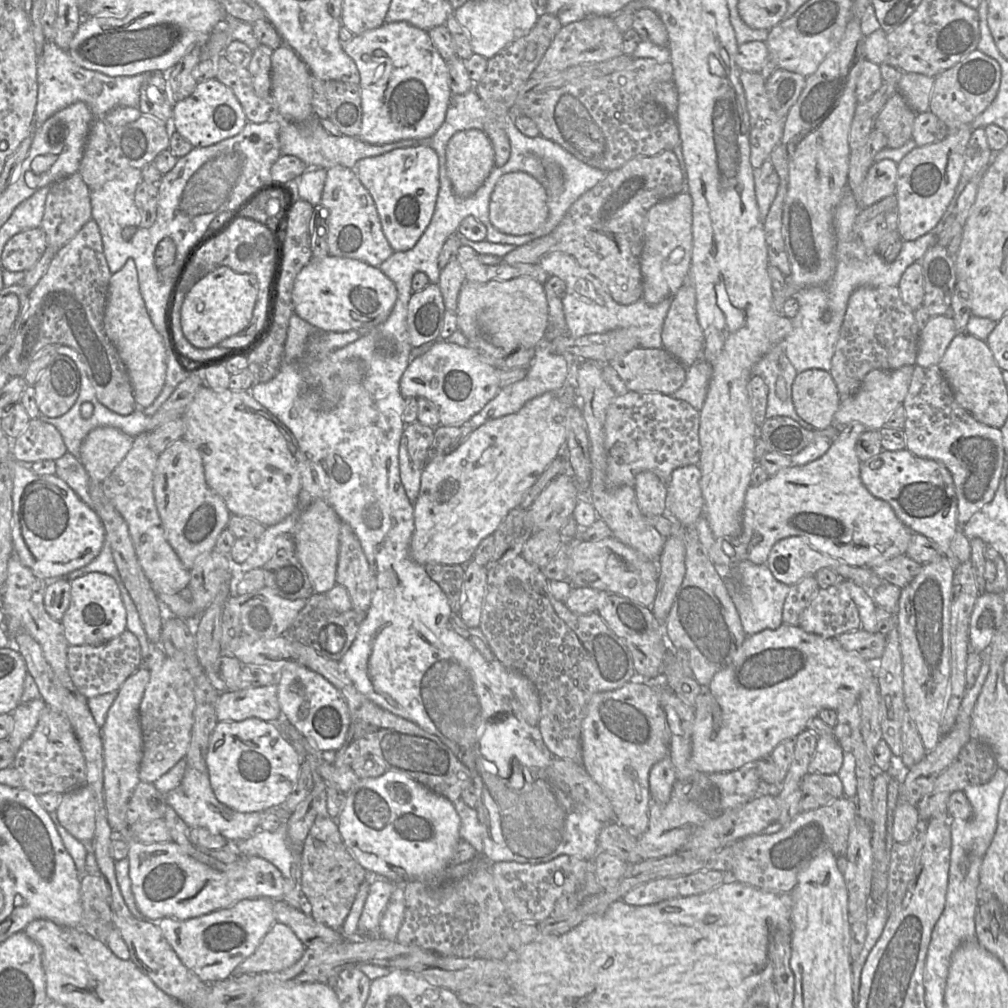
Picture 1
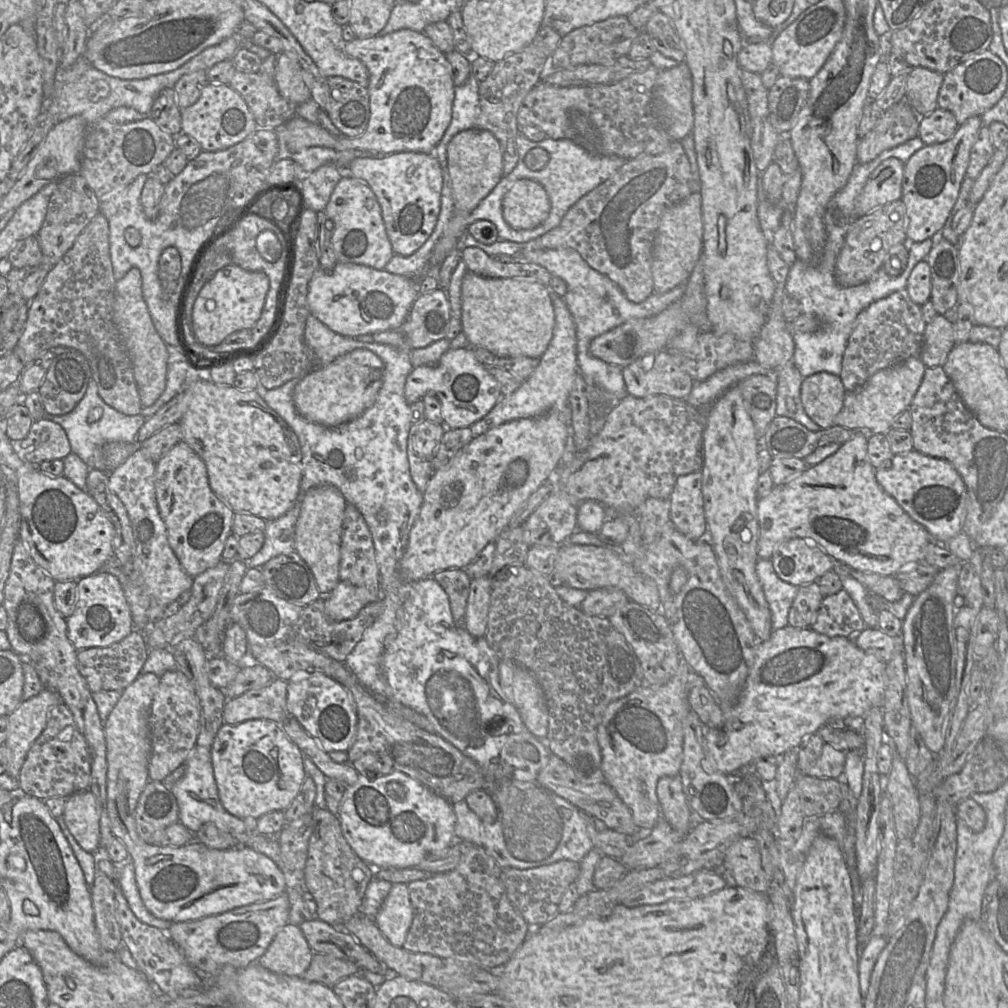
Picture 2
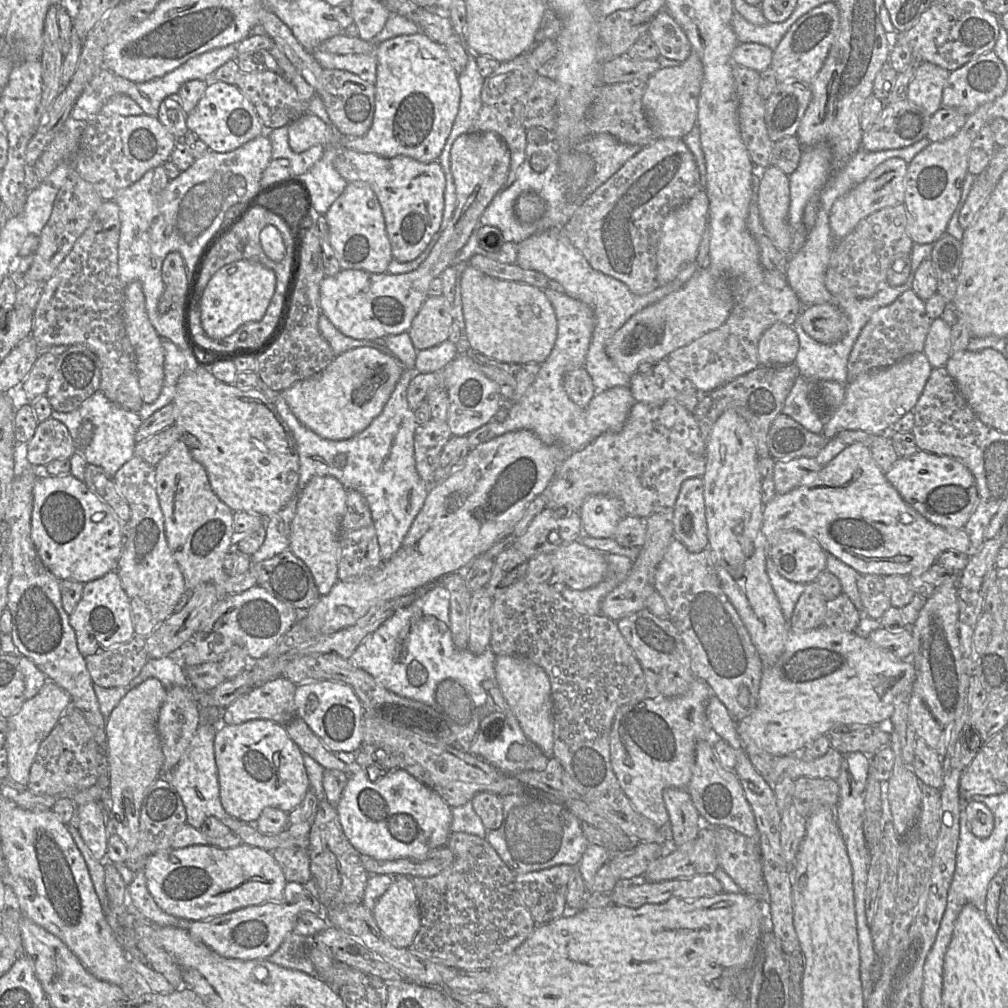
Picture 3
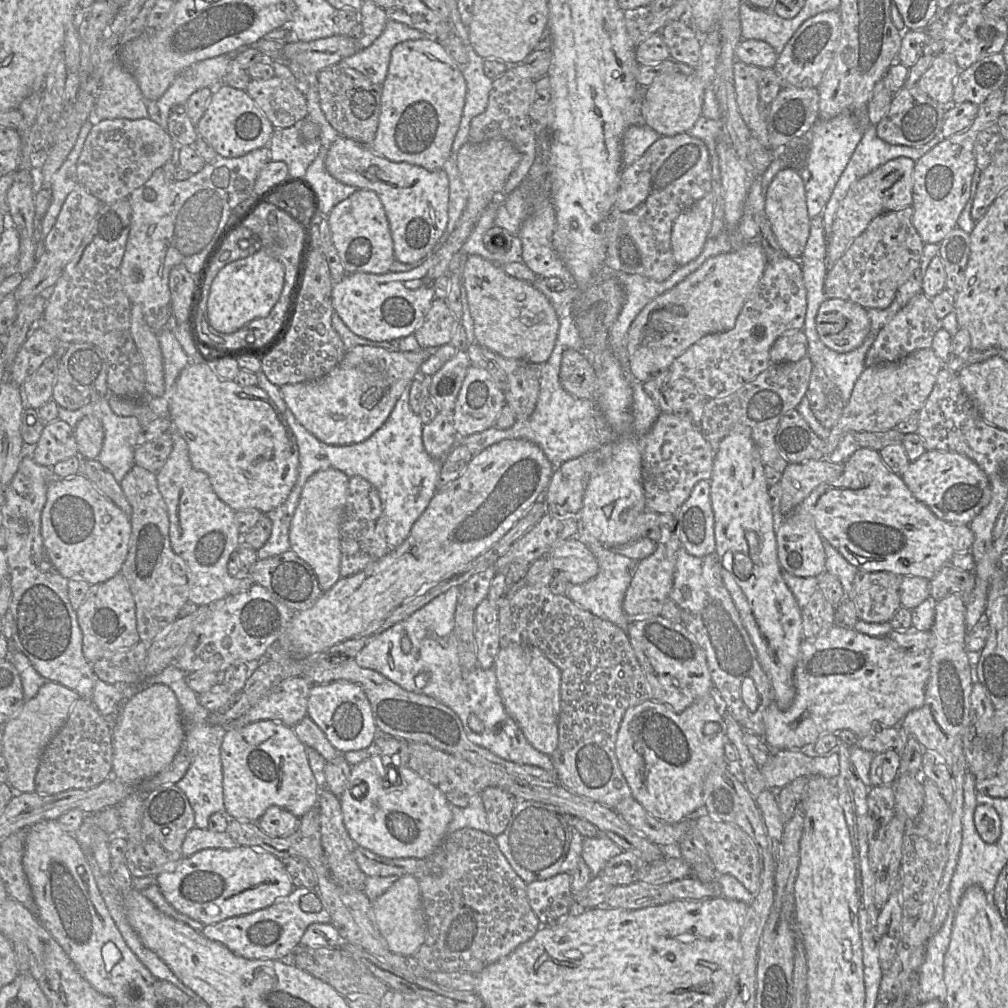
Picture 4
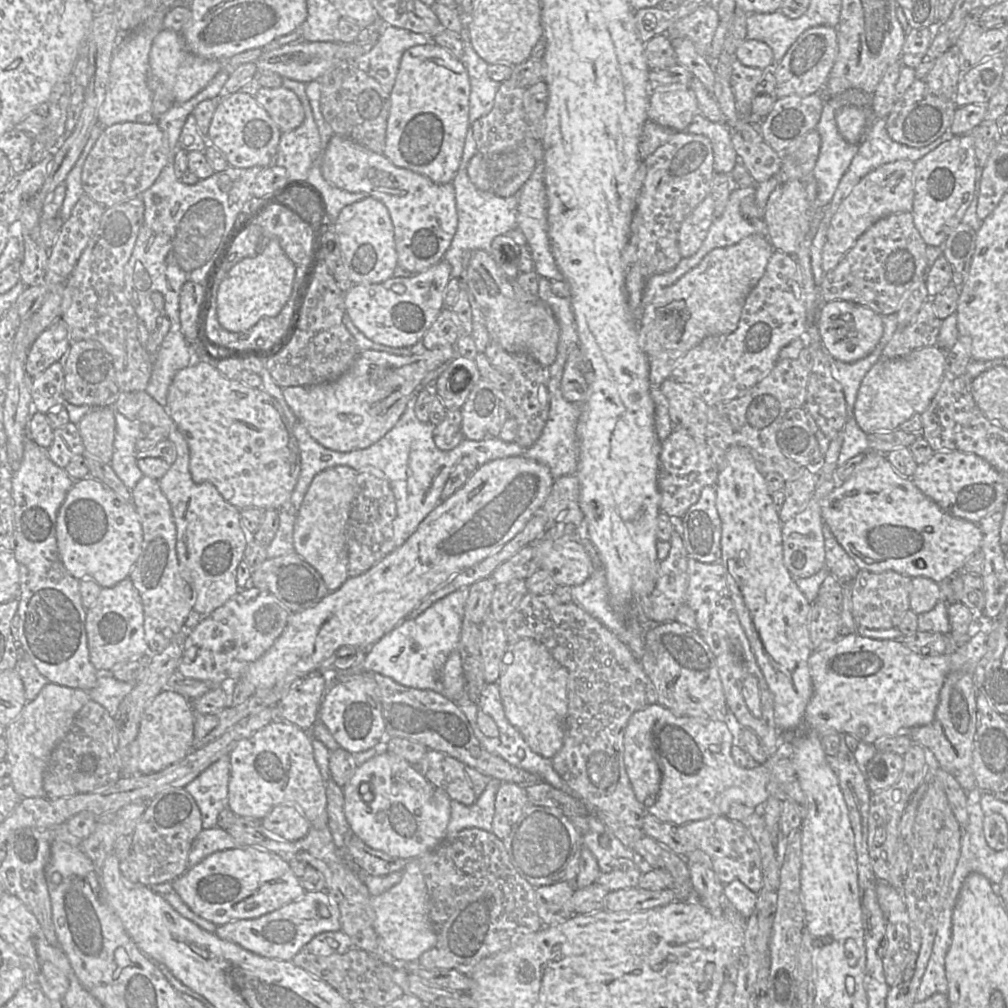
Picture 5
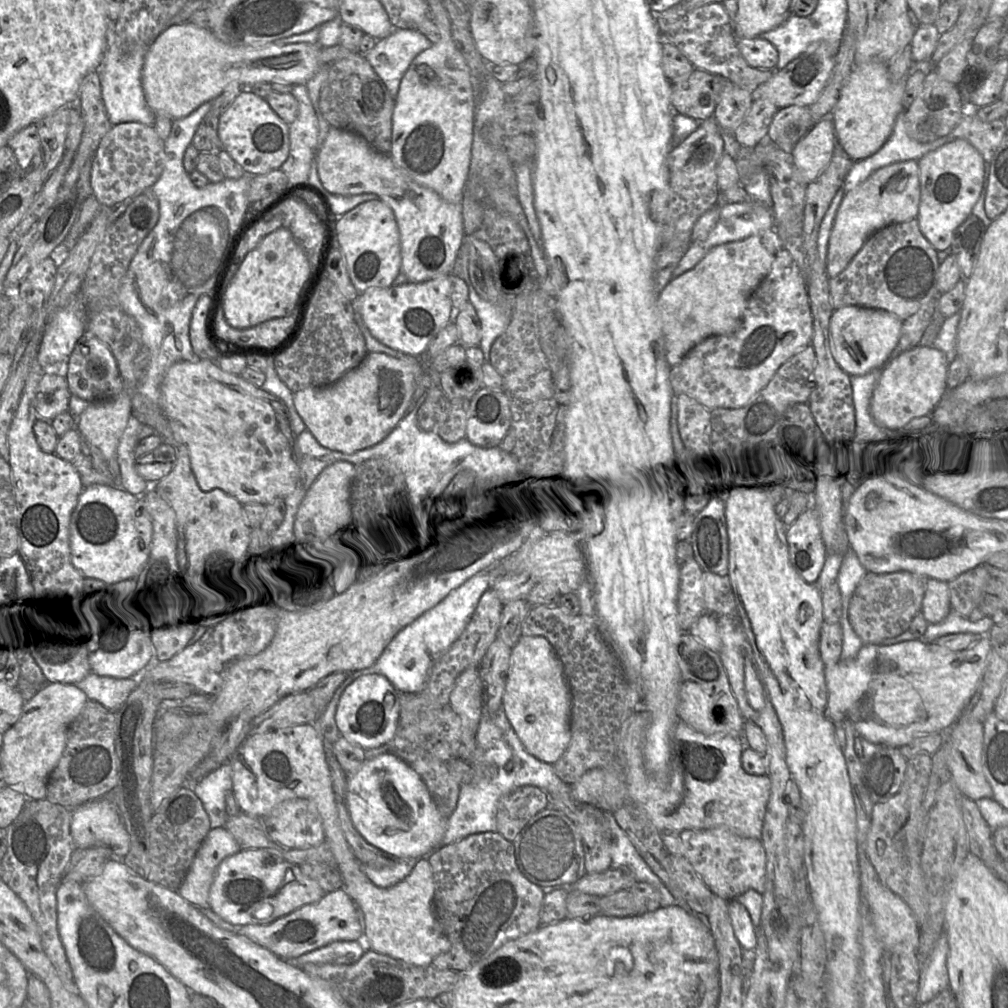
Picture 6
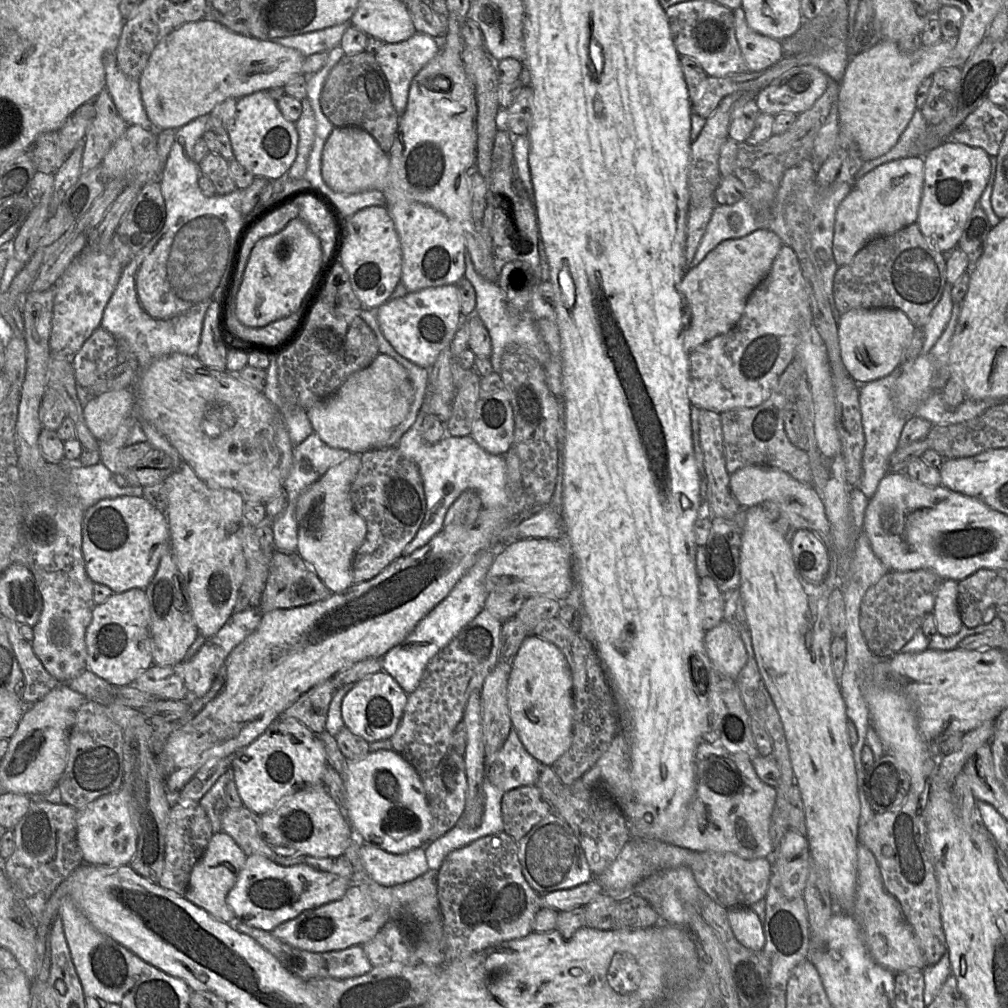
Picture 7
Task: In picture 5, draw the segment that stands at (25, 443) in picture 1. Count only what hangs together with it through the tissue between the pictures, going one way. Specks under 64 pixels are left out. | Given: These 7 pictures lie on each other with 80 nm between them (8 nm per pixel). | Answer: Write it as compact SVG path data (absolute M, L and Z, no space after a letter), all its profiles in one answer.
M71 422L53 430L53 441L46 450L48 457L61 468L65 468L75 456L82 455L84 451L77 426Z

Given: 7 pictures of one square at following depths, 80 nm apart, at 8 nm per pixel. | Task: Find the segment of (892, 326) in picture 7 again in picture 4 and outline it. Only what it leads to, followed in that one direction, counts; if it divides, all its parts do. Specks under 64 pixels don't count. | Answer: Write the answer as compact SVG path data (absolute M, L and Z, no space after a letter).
M825 299L816 315L816 331L827 348L838 353L850 352L870 333L867 310L853 302Z

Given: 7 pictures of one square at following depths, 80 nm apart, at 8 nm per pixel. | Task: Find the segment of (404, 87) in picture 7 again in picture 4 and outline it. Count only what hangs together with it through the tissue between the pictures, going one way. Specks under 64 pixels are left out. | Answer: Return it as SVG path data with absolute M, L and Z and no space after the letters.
M388 20L380 36L367 48L343 59L339 65L354 68L367 76L374 84L382 86L385 81L392 49L401 42L427 38L420 30L404 23Z

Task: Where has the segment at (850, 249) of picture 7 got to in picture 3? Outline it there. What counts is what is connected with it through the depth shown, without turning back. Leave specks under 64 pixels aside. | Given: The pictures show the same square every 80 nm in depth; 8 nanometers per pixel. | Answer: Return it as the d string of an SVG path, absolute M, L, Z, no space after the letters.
M889 158L879 164L869 176L845 195L838 198L831 209L830 227L836 241L847 236L860 220L885 207L896 206L905 200L905 176L908 163L901 158Z

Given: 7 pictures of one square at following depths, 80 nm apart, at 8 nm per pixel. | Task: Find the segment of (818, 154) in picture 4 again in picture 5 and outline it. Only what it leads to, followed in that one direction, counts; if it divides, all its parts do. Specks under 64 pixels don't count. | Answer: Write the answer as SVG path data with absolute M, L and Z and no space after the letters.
M849 89L834 97L824 97L823 111L816 131L821 138L820 151L812 172L812 178L817 183L817 197L813 202L813 208L826 208L840 183L843 175L849 168L852 159L856 155L859 144L848 143L839 133L836 124L836 115L838 110L846 105L854 105L865 109L871 109L871 95L861 90Z

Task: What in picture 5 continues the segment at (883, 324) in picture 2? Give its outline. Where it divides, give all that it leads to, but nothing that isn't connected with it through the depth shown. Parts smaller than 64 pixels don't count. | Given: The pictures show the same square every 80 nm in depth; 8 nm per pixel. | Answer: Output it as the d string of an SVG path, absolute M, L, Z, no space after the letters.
M929 296L910 324L894 332L882 348L881 357L900 358L920 348L935 346L941 322L942 320L937 317L934 310L933 300Z

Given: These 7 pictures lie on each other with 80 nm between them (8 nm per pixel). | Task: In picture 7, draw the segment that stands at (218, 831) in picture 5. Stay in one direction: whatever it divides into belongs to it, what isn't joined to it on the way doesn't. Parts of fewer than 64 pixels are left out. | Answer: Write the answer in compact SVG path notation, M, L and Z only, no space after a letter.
M225 832L214 833L201 858L192 869L189 885L184 897L207 911L213 917L231 924L237 924L238 918L227 904L227 895L233 888L239 872L245 865L247 855L239 845Z

